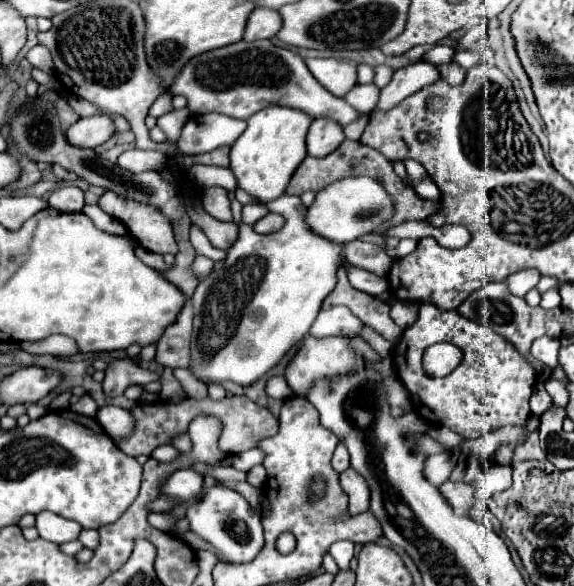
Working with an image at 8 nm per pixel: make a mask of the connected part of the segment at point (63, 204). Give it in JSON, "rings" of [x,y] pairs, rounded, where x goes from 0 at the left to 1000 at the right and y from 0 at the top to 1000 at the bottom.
{"rings":[[[110,319],[89,329],[85,336],[85,353],[103,357],[103,360],[141,360],[148,350],[145,329],[134,319]]]}

